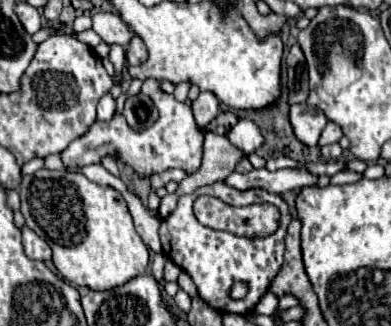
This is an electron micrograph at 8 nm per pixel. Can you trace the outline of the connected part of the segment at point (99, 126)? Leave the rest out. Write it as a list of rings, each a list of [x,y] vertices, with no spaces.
[[[155,90],[151,96],[159,110],[159,120],[153,126],[133,132],[121,116],[113,116],[109,122],[93,122],[95,126],[89,128],[89,134],[79,136],[61,152],[63,166],[75,170],[89,164],[101,164],[105,156],[115,156],[131,166],[141,178],[151,178],[155,172],[165,172],[169,168],[183,168],[187,174],[193,174],[201,164],[203,132],[197,128],[191,108],[161,90]]]

